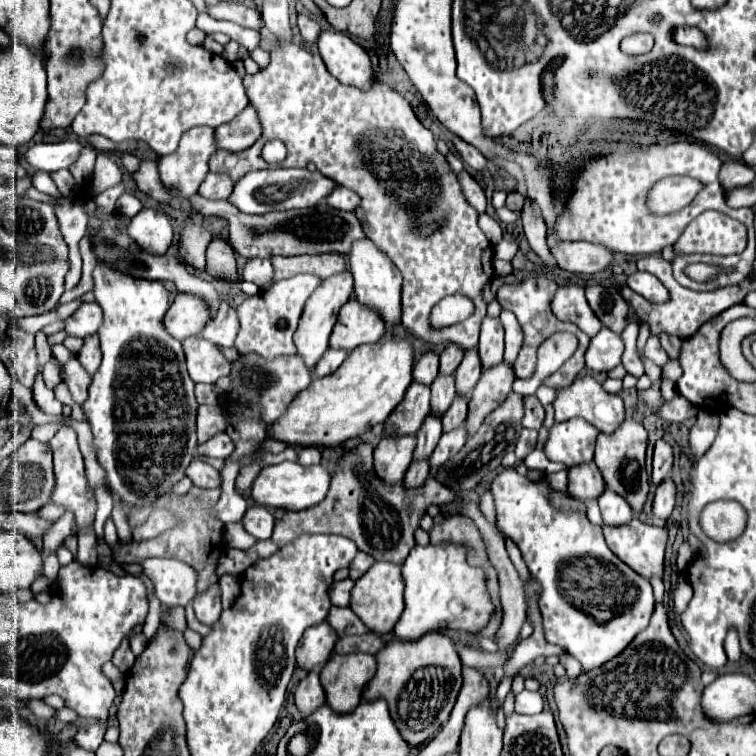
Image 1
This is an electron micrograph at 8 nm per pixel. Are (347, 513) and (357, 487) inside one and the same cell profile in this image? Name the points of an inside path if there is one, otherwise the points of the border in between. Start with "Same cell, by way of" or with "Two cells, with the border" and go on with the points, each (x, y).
Same cell, by way of (351, 514)

